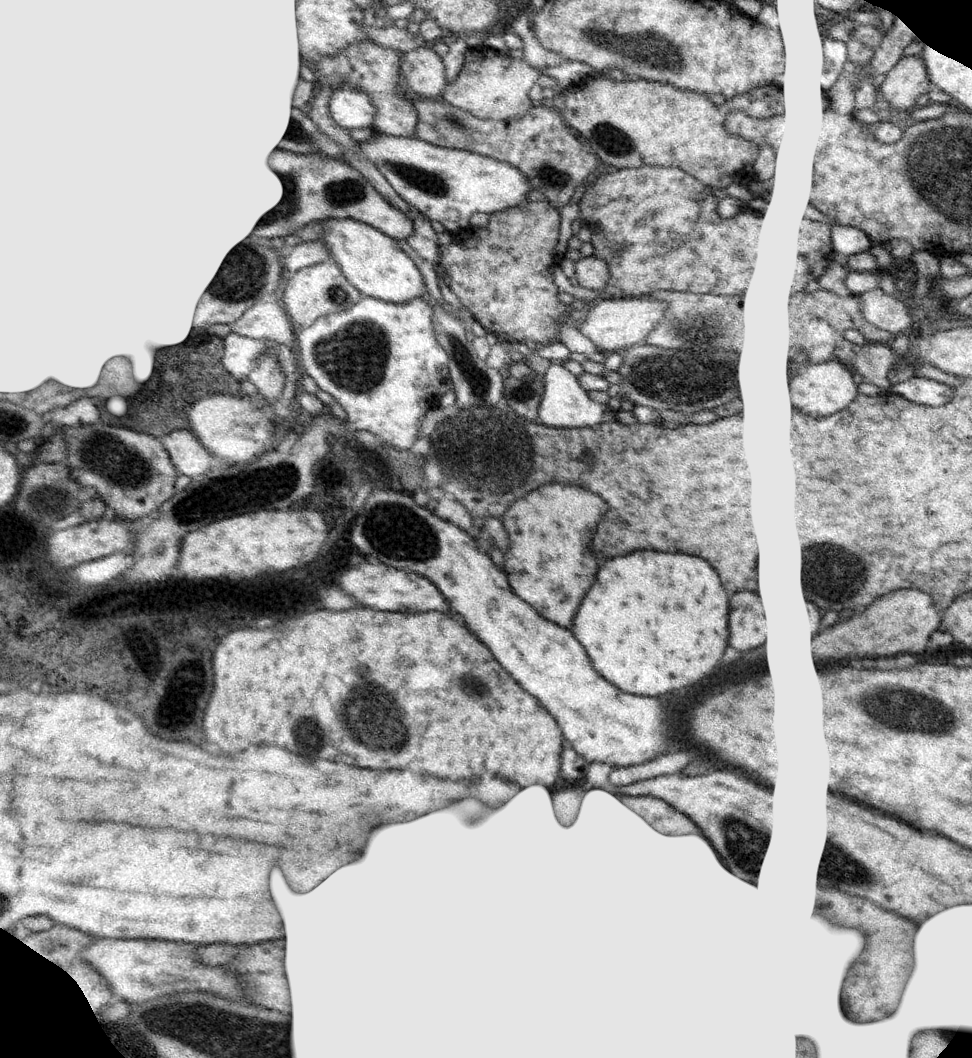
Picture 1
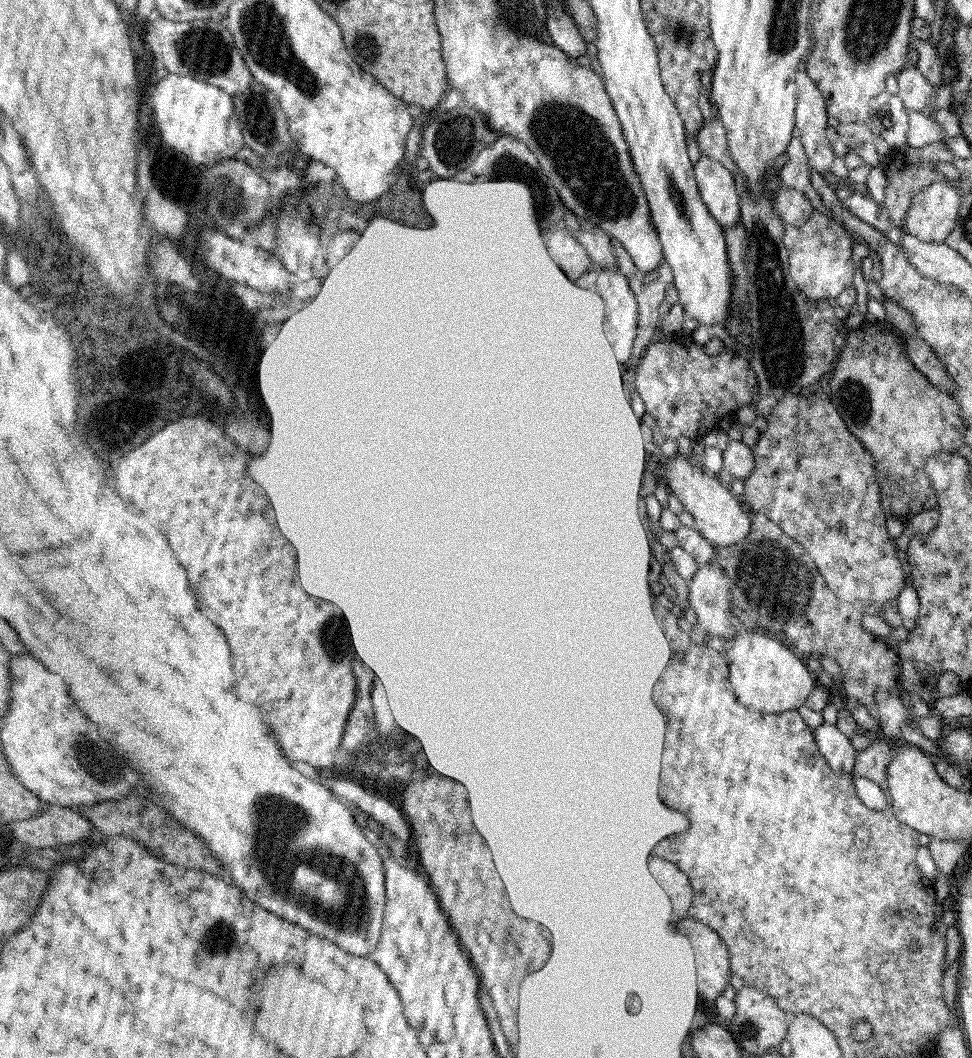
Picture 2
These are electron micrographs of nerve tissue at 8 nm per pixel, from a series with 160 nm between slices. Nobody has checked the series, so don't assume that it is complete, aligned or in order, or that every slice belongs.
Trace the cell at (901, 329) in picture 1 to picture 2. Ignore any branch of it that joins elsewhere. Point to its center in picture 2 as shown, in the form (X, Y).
(893, 716)

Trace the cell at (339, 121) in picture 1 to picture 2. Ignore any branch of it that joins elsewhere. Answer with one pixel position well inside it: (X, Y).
(719, 190)

